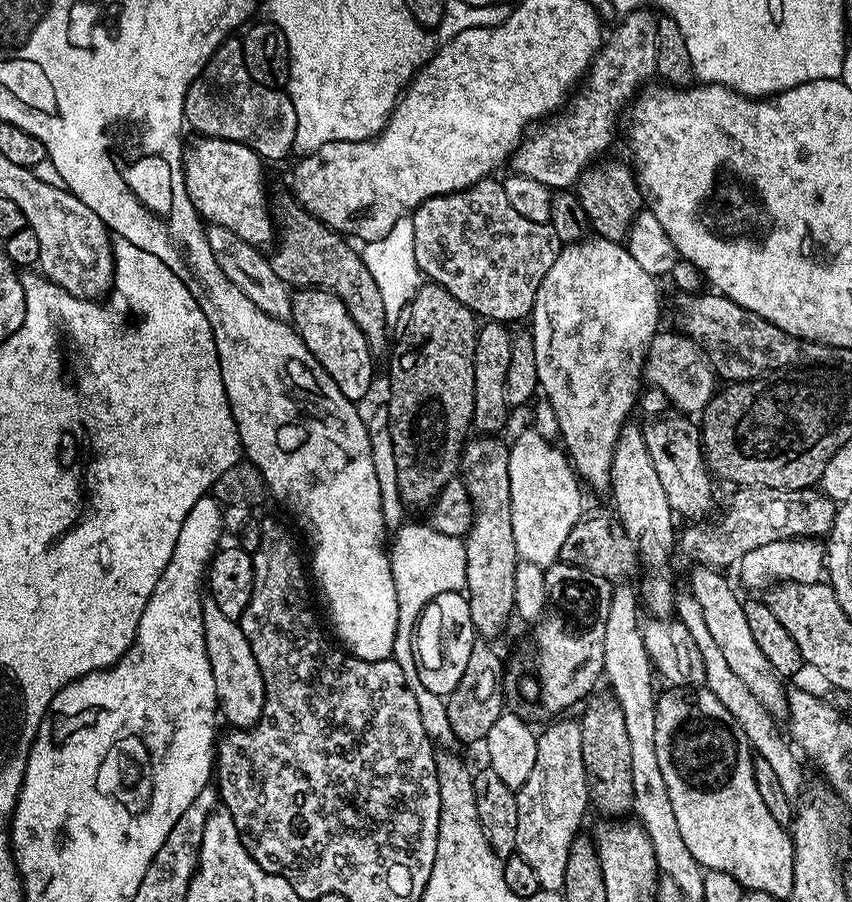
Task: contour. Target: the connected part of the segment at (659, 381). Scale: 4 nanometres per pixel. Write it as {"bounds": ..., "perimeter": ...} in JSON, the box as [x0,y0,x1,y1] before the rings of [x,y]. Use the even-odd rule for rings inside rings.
{"bounds":[643,330,718,416],"perimeter":[[[660,330],[654,336],[643,366],[643,383],[648,386],[650,384],[664,393],[671,404],[682,411],[679,413],[694,416],[703,411],[714,397],[718,388],[714,376],[716,372],[696,341],[679,331],[669,331]]]}

